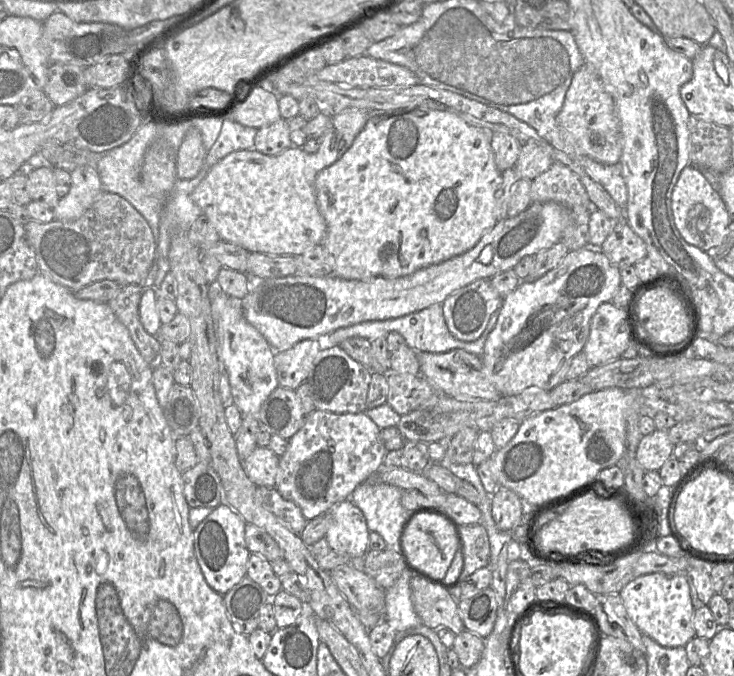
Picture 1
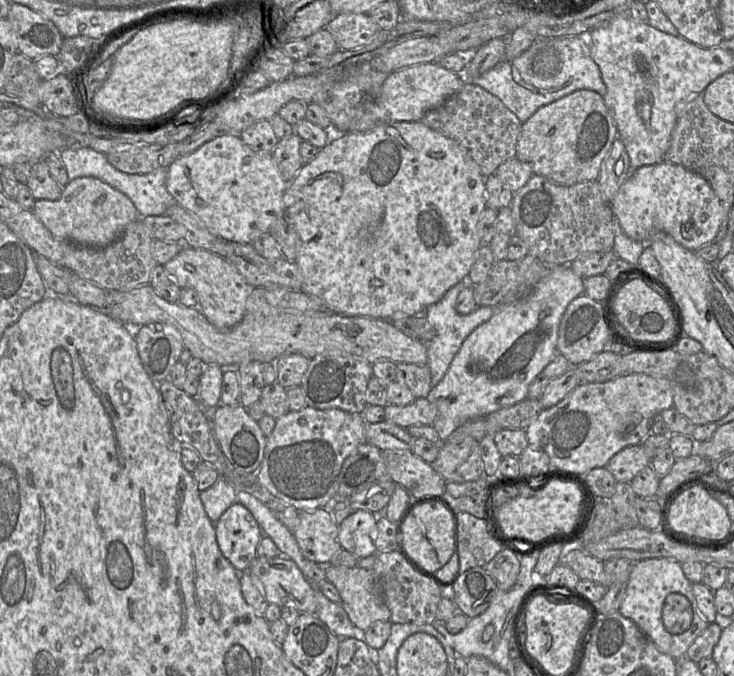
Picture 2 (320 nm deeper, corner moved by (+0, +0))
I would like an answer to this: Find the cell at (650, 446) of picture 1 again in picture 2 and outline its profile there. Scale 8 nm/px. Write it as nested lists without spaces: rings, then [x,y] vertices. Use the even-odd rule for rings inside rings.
[[[642,444],[629,446],[614,455],[606,468],[613,474],[617,482],[631,481],[646,466],[651,465],[651,459],[647,455]]]

